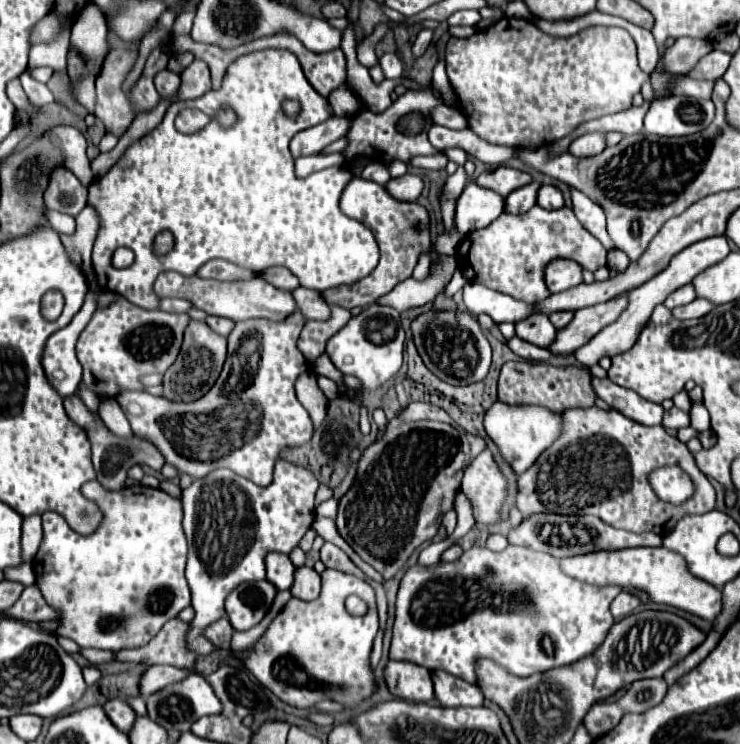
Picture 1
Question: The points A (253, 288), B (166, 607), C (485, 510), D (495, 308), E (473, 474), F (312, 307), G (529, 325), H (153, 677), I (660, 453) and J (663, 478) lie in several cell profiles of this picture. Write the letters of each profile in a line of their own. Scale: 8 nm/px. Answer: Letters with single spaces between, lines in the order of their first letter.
A
B
C E
D
F
G
H
I
J

